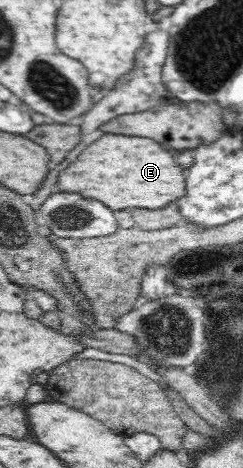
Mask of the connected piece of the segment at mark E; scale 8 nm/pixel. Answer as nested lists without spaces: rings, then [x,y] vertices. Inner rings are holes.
[[[103,135],[99,141],[87,145],[83,153],[59,173],[57,186],[61,192],[81,193],[97,199],[109,209],[163,209],[186,195],[186,177],[175,157],[157,141],[145,137]],[[103,165],[103,169],[101,169]]]

